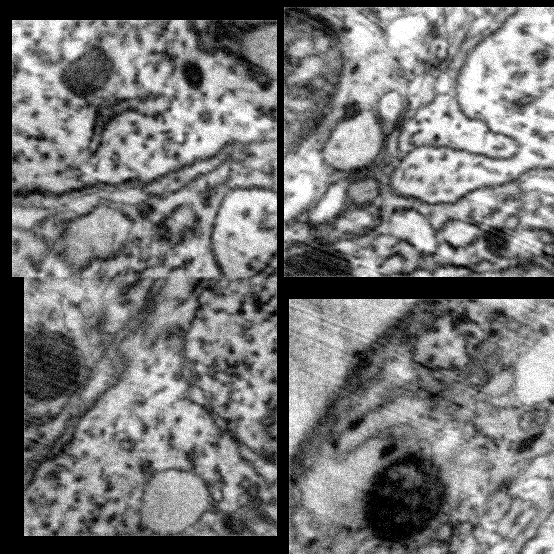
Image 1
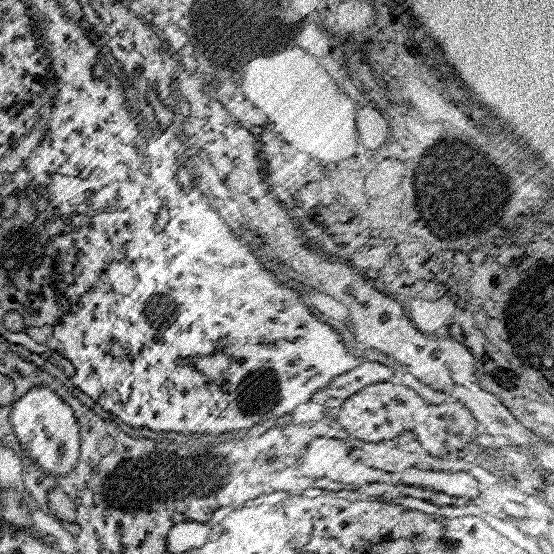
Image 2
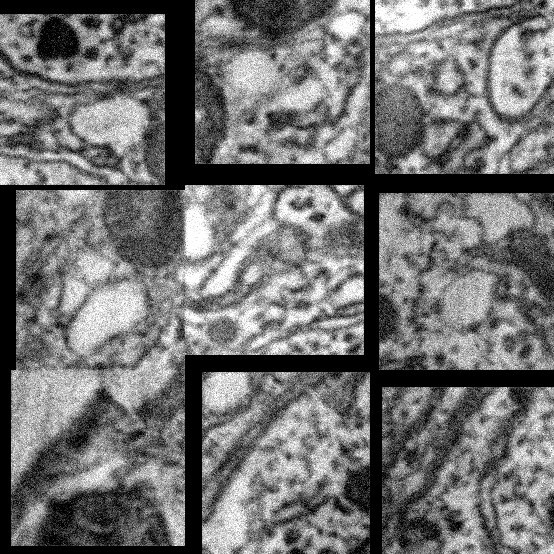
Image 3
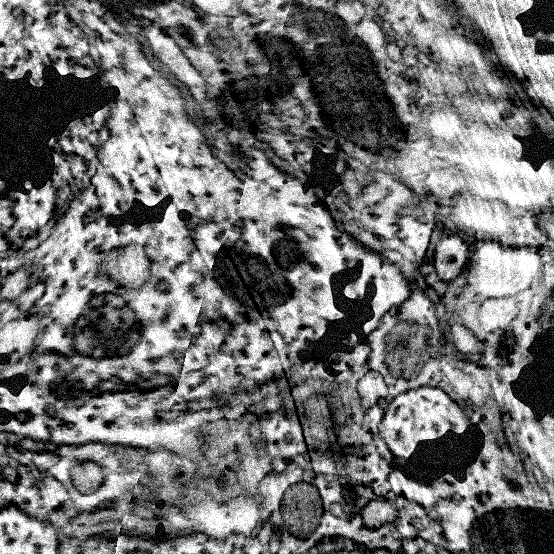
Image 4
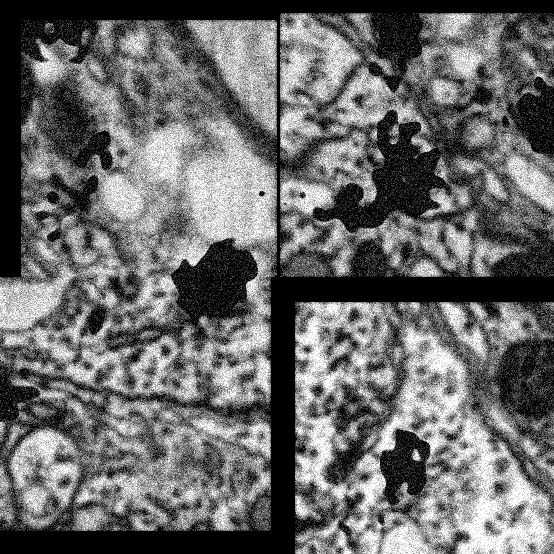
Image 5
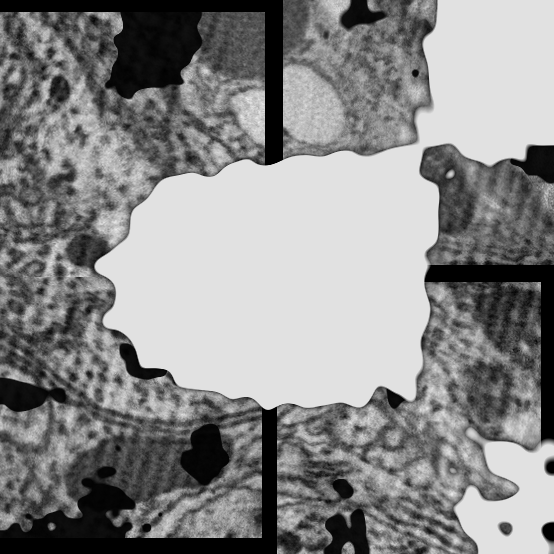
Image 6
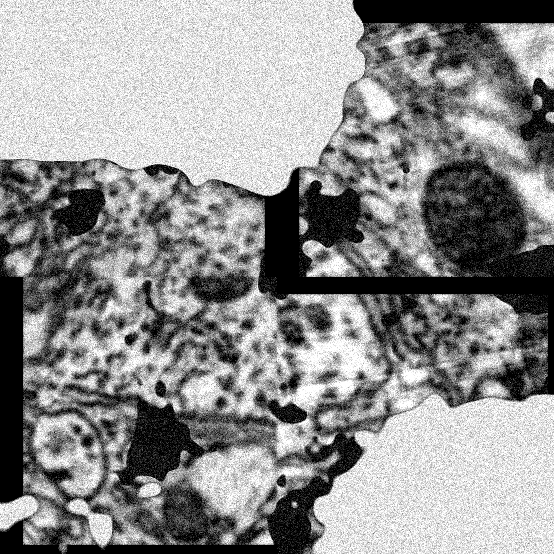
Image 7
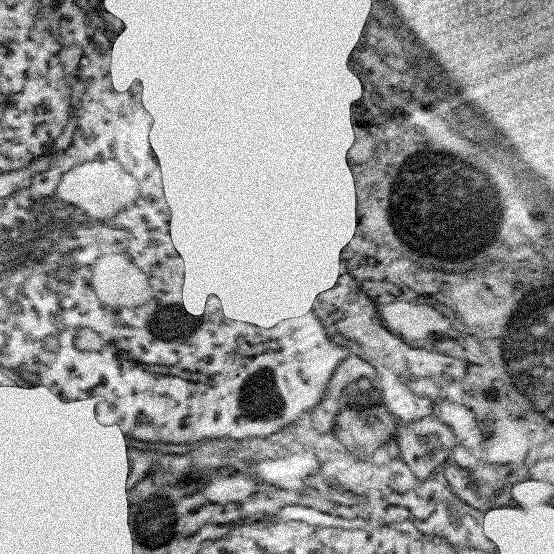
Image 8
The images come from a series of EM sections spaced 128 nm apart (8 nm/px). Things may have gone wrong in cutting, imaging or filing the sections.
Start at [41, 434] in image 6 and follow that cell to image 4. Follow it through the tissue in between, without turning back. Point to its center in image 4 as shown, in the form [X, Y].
[14, 534]

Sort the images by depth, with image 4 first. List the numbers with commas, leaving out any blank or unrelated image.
4, 5, 1, 7, 3, 8, 2, 6

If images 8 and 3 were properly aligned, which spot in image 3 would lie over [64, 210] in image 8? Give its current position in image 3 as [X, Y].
[522, 237]

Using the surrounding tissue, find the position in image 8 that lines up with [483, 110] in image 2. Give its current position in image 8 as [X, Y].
[470, 124]

